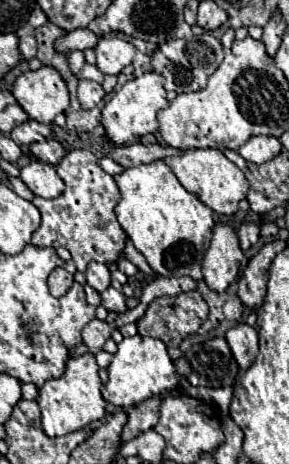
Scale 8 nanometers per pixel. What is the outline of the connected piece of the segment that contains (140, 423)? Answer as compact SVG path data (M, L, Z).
M152 398L128 410L128 422L124 424L120 434L120 438L124 438L122 442L128 442L138 434L154 428L154 424L158 422L158 404L160 404L160 398Z

